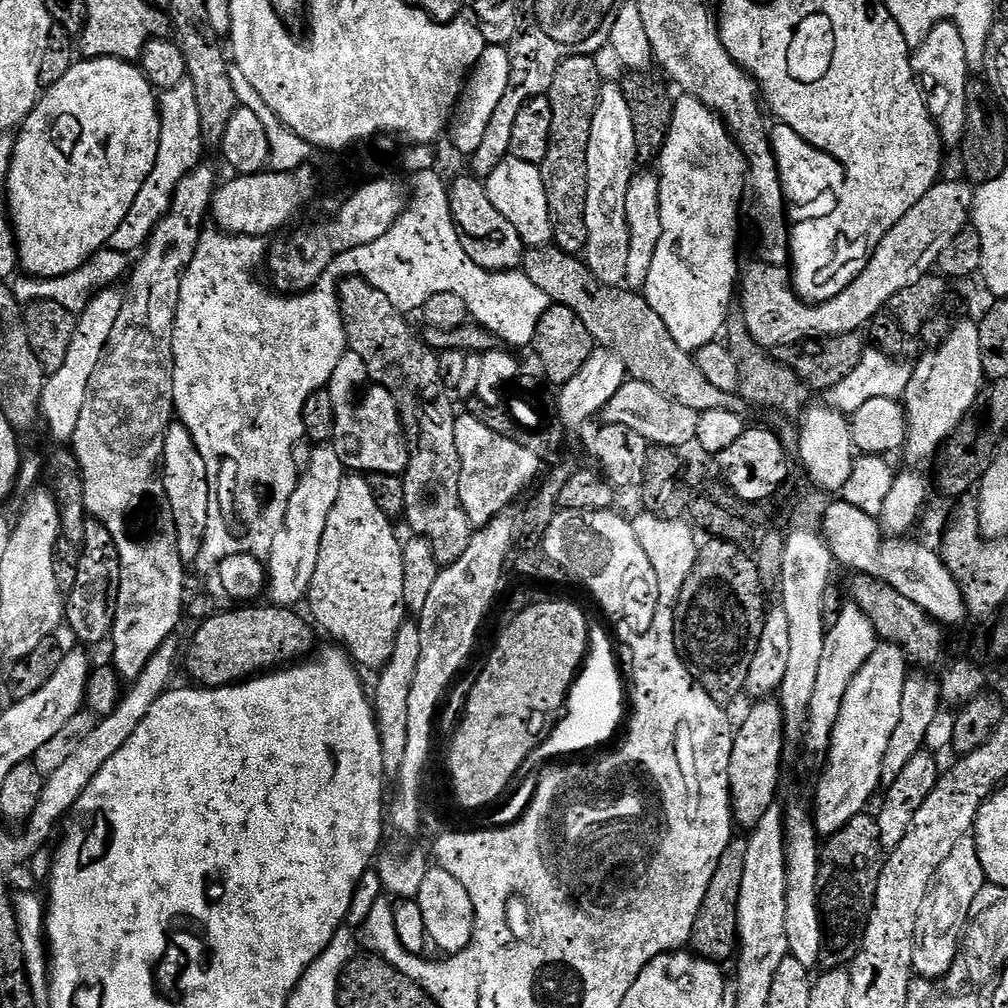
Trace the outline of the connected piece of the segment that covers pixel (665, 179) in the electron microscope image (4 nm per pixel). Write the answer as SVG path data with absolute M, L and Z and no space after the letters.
M684 94L681 97L681 100L679 97L675 101L672 110L672 125L668 131L664 149L660 151L658 157L658 165L660 164L658 175L660 178L662 238L658 238L658 251L654 253L654 263L650 266L650 278L646 278L642 295L647 300L648 305L654 310L654 314L658 314L658 318L662 318L662 322L666 322L666 330L670 330L670 338L674 338L674 342L678 342L678 346L682 350L694 354L702 346L713 343L719 337L716 336L719 332L721 335L725 331L726 321L730 315L730 309L733 307L734 297L738 292L738 251L736 252L736 244L738 248L738 221L742 216L742 197L746 183L746 165L740 148L732 141L732 135L725 128L723 120L715 116L709 108L702 106L702 102L698 102L693 96Z

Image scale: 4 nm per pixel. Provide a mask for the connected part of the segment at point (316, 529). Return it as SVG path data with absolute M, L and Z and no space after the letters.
M331 443L315 445L310 454L310 466L299 473L294 494L286 506L286 518L282 530L274 534L274 542L266 549L266 596L276 606L296 606L308 595L308 587L318 567L318 554L322 550L322 534L326 534L326 522L330 519L330 510L338 502L338 490L346 469L338 450Z

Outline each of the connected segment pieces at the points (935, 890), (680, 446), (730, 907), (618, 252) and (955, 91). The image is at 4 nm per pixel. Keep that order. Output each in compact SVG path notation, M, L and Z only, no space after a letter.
M968 835L954 846L954 851L948 855L946 862L938 870L936 879L932 881L932 889L928 891L926 902L922 902L922 910L918 914L918 926L916 927L916 941L914 942L914 962L912 971L917 977L928 981L939 981L939 976L944 976L958 960L960 951L960 935L967 922L967 916L970 914L974 898L978 892L986 885L982 862L978 858L978 846L976 845L975 835Z
M631 378L625 379L618 394L614 394L610 402L606 402L602 413L603 423L627 426L629 430L642 434L642 438L646 438L649 445L673 450L684 450L688 443L691 445L695 441L699 417L699 412L689 410L687 406L678 406L678 402L670 402L670 398L658 394L658 390L646 386L646 382Z
M733 839L722 854L722 858L718 858L718 870L714 870L714 878L710 878L710 886L706 886L706 898L702 898L702 910L698 910L698 918L694 918L694 930L690 941L691 951L704 960L731 961L737 951L738 910L736 903L738 894L742 894L742 874L746 871L747 849L747 839Z
M605 83L590 126L586 154L588 193L586 194L586 234L588 241L582 259L598 282L620 286L626 278L626 258L630 255L630 230L626 222L626 190L637 167L636 135L630 106L619 83Z
M943 20L928 31L923 42L915 45L911 58L912 71L924 93L924 105L928 108L929 118L936 124L941 145L945 149L959 149L966 130L966 94L970 83L962 34L958 34L951 20Z

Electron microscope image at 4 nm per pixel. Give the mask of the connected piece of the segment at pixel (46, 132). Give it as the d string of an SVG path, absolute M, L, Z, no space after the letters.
M84 58L73 63L72 68L66 70L65 76L58 82L47 85L46 91L41 95L31 114L20 125L15 137L16 145L8 175L8 214L12 222L12 231L16 234L16 258L19 267L29 277L40 280L58 278L78 270L92 255L108 245L114 230L118 230L126 214L130 214L130 206L134 206L134 198L138 198L138 190L142 190L146 178L150 178L150 170L154 170L154 162L158 158L158 138L160 137L158 92L135 63L114 58L98 58L97 60Z

